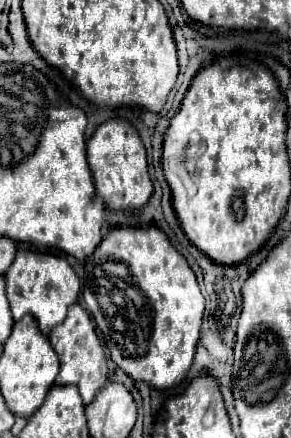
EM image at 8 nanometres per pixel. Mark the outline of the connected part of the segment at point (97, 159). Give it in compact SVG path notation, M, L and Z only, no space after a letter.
M112 118L102 122L86 144L88 164L92 170L96 194L102 196L108 208L126 210L142 208L152 196L152 182L148 176L146 150L140 140L138 130L124 118Z

